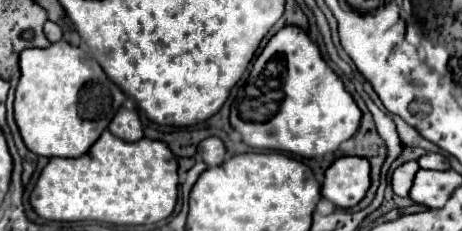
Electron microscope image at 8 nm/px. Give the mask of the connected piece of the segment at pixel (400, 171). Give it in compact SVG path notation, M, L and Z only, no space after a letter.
M406 162L406 164L402 164L400 168L394 170L394 174L392 174L392 190L394 190L396 196L408 198L408 192L412 188L412 180L414 180L418 170L420 170L418 162Z

